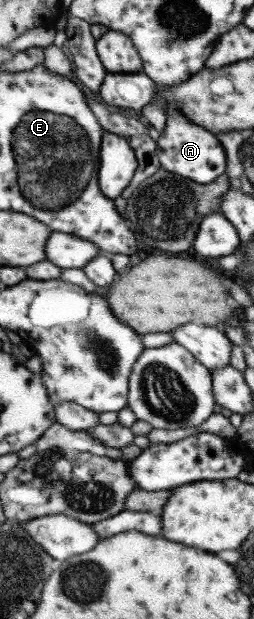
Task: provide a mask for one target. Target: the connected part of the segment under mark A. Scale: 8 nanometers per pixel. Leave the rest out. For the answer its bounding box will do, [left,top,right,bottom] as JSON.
[155,108,226,184]

